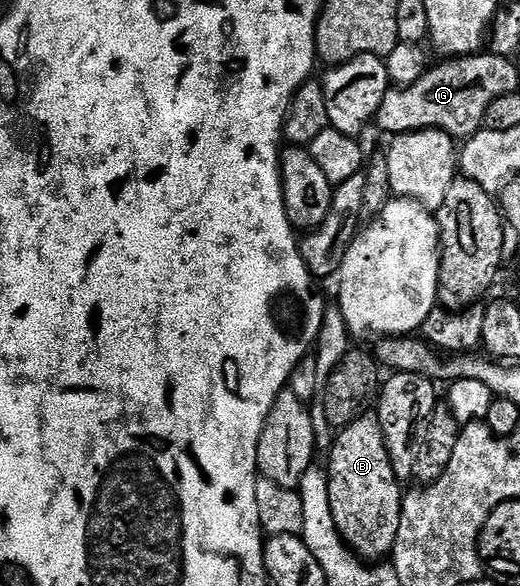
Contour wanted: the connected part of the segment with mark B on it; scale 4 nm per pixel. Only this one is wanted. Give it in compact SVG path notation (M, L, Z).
M363 413L348 426L341 428L333 436L328 456L328 501L332 517L336 521L336 529L341 533L346 546L363 561L378 561L381 560L378 559L381 555L389 556L394 549L396 533L400 533L404 487L392 469L392 461L388 457L384 433L382 426L378 424L377 414Z

